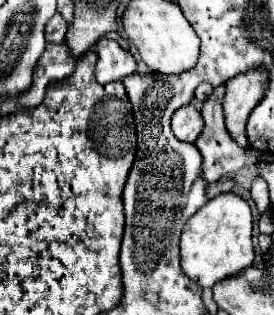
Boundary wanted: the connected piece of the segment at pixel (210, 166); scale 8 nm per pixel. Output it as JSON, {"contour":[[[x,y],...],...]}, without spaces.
{"contour":[[[220,85],[220,87],[216,87],[214,89],[214,93],[204,101],[204,107],[202,107],[202,117],[204,117],[204,131],[202,131],[202,135],[198,137],[198,141],[196,141],[196,147],[198,147],[198,151],[202,153],[202,159],[204,159],[204,163],[202,163],[202,175],[204,175],[204,179],[208,181],[208,183],[214,183],[214,181],[220,181],[224,175],[228,175],[228,173],[234,173],[234,171],[238,171],[238,169],[242,169],[242,167],[246,167],[246,165],[252,165],[252,163],[256,163],[256,155],[258,155],[258,151],[246,151],[244,147],[240,147],[240,145],[236,145],[236,141],[232,141],[232,137],[228,135],[228,129],[226,129],[226,123],[224,123],[224,111],[222,111],[222,99],[224,99],[224,85]]]}

